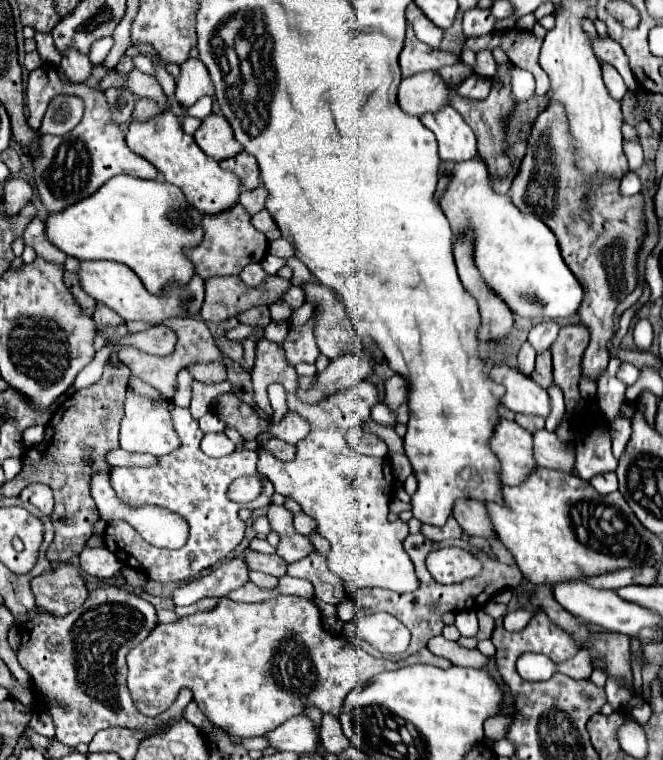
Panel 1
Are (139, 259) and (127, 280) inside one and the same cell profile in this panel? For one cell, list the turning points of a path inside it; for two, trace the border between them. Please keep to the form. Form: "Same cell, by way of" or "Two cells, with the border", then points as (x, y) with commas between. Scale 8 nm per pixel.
Two cells, with the border (93, 261), (107, 260), (126, 264), (128, 268), (136, 272), (144, 286), (154, 294), (161, 294), (163, 289), (173, 281)

